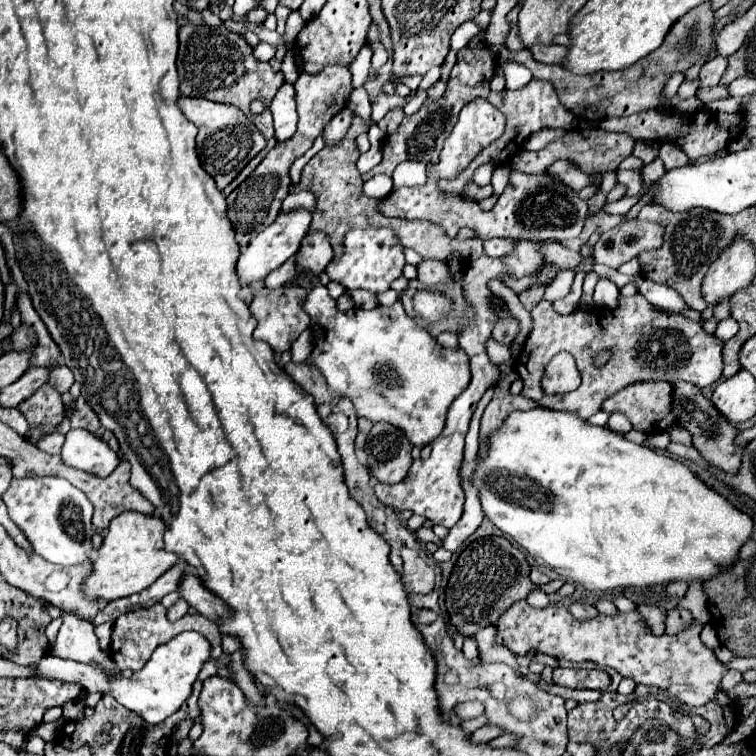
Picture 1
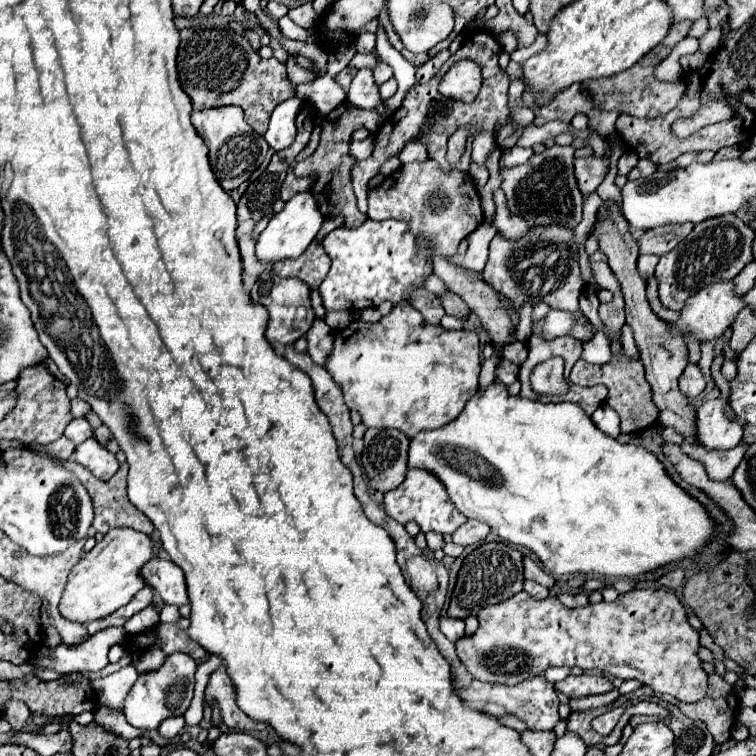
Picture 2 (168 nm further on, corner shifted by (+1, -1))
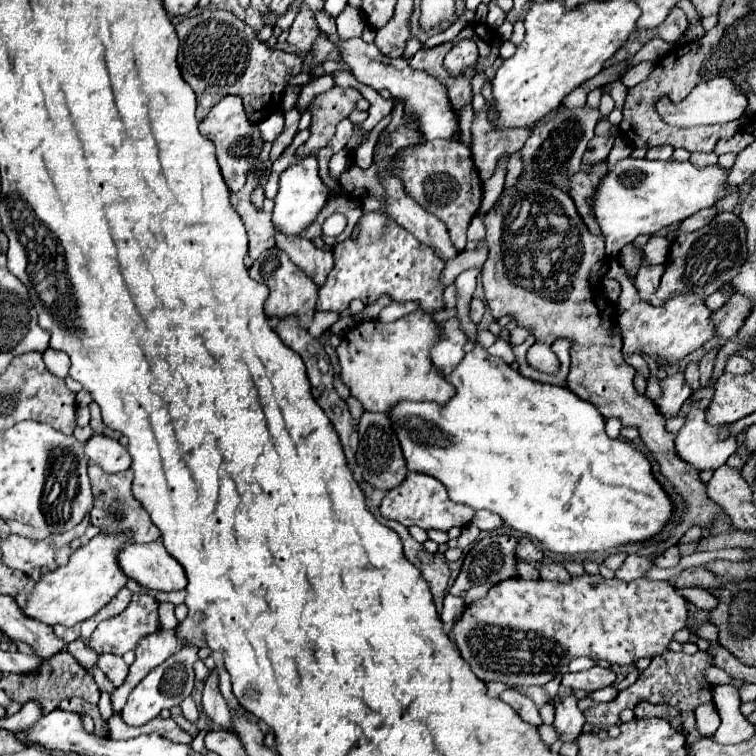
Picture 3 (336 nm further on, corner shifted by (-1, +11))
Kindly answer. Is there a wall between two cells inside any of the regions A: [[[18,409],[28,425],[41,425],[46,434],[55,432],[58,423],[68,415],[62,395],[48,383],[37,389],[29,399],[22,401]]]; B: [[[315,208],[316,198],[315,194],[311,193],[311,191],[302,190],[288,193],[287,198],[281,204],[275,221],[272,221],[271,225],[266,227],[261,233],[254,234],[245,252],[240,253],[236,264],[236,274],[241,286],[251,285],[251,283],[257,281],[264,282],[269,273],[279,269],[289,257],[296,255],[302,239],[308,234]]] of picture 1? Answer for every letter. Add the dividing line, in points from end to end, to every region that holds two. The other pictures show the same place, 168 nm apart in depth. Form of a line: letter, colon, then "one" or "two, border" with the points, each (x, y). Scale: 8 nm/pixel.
A: one
B: two, border (311, 214), (304, 208), (296, 208), (288, 213), (278, 215)

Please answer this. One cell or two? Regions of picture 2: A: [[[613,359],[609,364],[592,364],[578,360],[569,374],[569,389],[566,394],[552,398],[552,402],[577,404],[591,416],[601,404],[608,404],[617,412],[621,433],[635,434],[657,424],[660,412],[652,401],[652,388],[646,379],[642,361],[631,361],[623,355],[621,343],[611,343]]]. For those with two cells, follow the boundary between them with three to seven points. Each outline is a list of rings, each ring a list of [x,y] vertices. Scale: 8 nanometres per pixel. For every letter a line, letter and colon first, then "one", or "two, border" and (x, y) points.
A: two, border (569, 383), (576, 383), (580, 386), (603, 385), (607, 390), (605, 402)

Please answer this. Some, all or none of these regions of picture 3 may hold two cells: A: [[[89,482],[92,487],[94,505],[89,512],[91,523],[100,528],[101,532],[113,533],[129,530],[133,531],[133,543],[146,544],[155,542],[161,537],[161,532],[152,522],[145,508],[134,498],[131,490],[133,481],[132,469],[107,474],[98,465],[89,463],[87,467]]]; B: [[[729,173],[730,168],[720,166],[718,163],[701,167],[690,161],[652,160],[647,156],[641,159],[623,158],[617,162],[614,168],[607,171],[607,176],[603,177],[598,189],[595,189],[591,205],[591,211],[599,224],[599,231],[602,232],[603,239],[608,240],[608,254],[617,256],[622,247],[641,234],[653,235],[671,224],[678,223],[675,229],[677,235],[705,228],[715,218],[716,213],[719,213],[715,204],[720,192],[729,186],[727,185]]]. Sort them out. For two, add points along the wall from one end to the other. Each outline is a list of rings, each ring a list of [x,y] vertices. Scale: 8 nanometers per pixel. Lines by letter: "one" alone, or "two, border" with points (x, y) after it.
A: one
B: two, border (714, 207), (704, 207), (678, 223)

